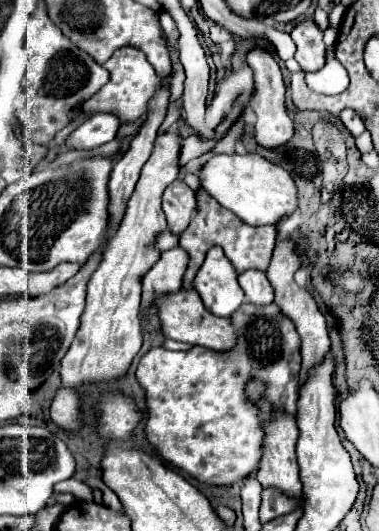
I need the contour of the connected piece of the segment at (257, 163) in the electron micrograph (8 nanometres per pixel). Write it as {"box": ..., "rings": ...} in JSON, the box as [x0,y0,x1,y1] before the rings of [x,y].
{"box":[199,153,297,225],"rings":[[[259,153],[213,155],[201,167],[199,183],[211,197],[249,225],[275,225],[279,217],[291,215],[297,209],[297,187],[291,175]]]}

